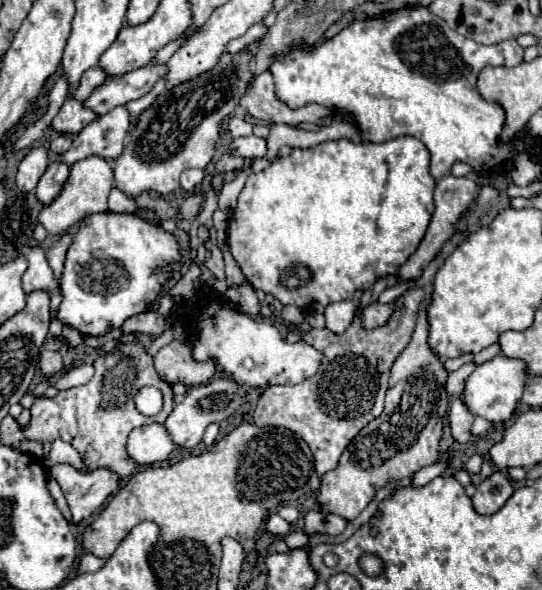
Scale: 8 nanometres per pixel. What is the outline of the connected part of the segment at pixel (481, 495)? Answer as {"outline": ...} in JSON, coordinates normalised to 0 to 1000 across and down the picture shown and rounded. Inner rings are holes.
{"outline":[[[913,798],[906,808],[891,812],[880,822],[880,832],[873,839],[873,859],[884,873],[910,873],[935,853],[946,832],[950,829],[939,805],[928,798]]]}

